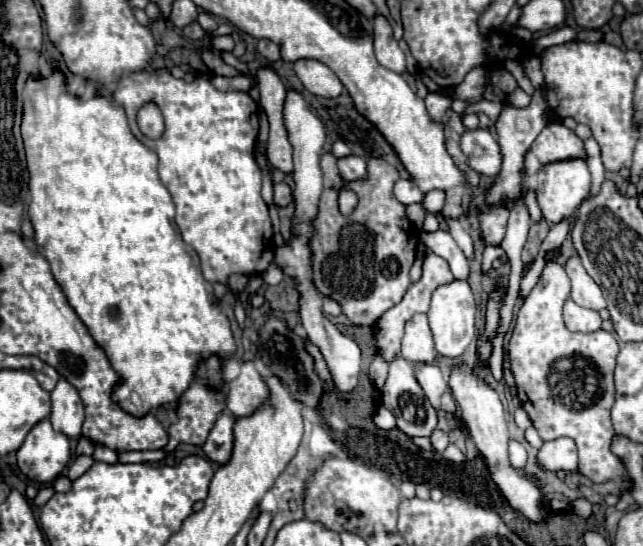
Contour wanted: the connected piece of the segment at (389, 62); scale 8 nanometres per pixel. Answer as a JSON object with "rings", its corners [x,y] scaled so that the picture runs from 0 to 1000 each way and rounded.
{"rings":[[[586,27],[580,35],[580,46],[583,46],[583,104],[586,104],[586,112],[614,134],[630,134],[633,130],[630,101],[621,90],[617,75],[611,71],[608,46],[599,38],[596,27]]]}

